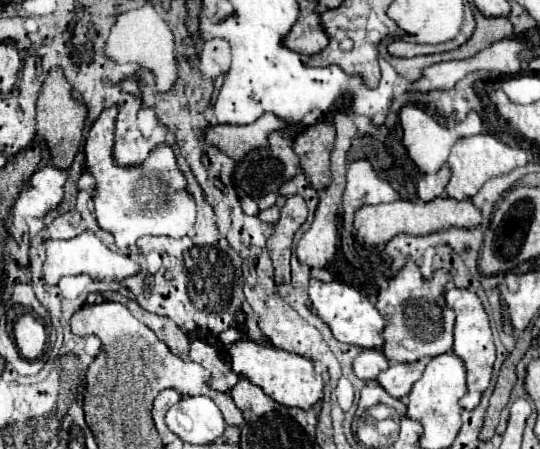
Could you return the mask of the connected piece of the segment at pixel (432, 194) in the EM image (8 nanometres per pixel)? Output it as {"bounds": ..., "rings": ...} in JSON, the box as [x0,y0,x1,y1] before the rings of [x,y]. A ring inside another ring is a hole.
{"bounds":[417,165,451,201],"rings":[[[443,165],[437,173],[433,175],[423,175],[419,185],[417,185],[417,195],[423,199],[423,201],[433,201],[435,197],[443,195],[447,183],[451,179],[451,169],[447,165]]]}

